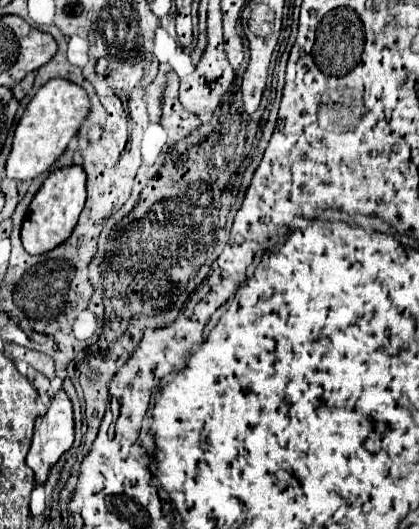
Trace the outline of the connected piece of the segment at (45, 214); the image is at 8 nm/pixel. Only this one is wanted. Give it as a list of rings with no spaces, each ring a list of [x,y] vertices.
[[[67,165],[67,167],[53,169],[49,173],[45,183],[33,197],[29,211],[23,219],[21,241],[23,241],[23,247],[27,253],[41,255],[45,251],[51,251],[71,235],[71,231],[79,219],[79,213],[85,205],[85,197],[87,197],[85,181],[87,181],[87,175],[81,165]]]

